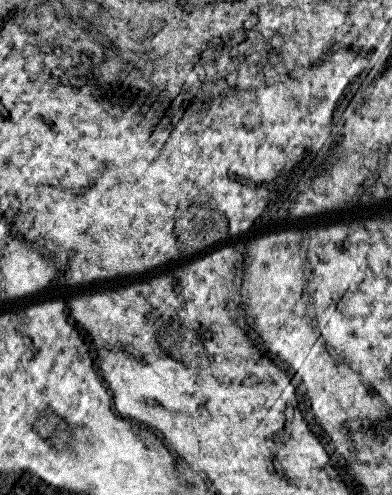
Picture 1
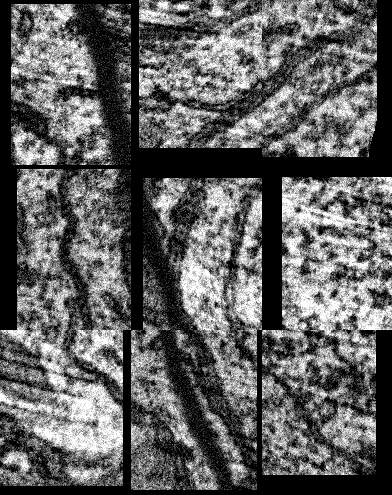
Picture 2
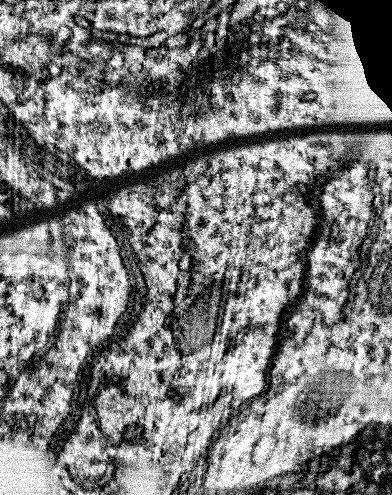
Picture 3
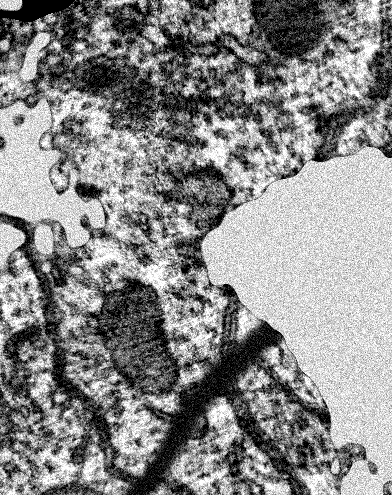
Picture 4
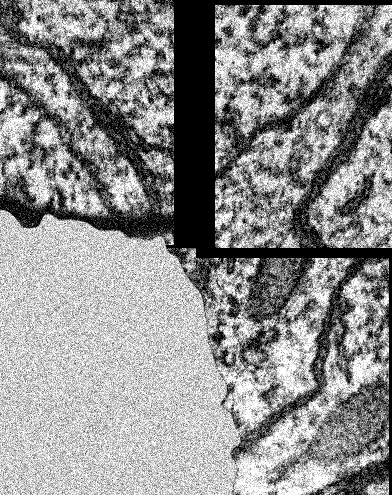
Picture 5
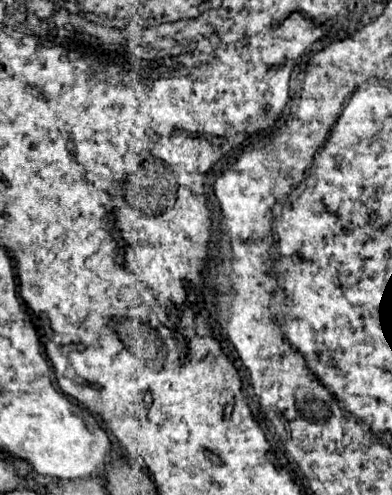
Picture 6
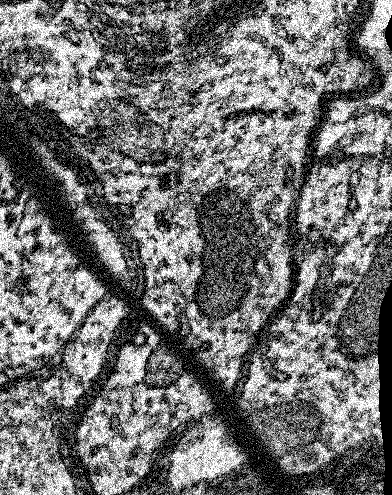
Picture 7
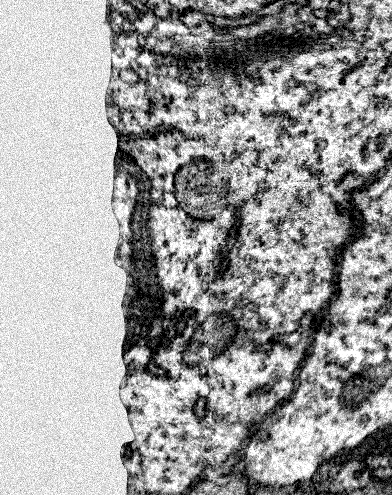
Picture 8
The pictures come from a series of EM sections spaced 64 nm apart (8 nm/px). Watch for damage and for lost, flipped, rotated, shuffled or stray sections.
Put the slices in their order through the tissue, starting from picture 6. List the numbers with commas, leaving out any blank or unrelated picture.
6, 8, 1, 3, 2, 5, 4, 7

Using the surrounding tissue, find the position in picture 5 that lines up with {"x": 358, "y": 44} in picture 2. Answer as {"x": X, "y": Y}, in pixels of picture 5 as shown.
{"x": 11, "y": 49}

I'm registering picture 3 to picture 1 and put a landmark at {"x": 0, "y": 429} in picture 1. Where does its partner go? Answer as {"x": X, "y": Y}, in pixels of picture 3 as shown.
{"x": 388, "y": 380}

